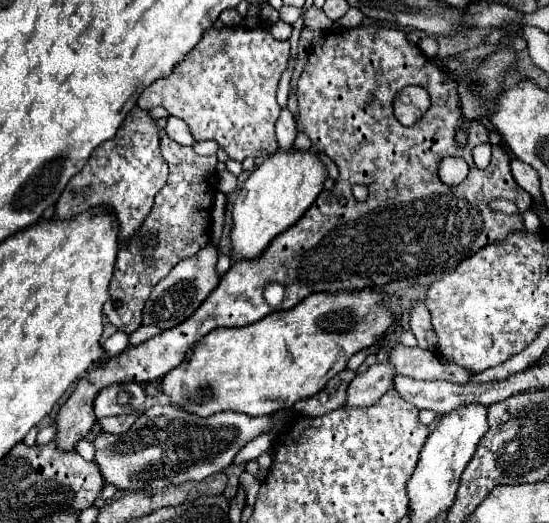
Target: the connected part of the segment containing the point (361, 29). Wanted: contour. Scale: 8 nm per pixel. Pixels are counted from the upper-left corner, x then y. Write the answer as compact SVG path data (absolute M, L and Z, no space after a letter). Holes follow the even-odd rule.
M357 26L343 32L327 32L321 44L309 48L309 60L299 76L297 98L299 98L299 114L295 118L297 132L307 134L311 140L311 150L317 154L327 154L329 158L333 158L333 162L339 168L339 178L335 180L333 190L321 192L315 204L307 210L307 214L303 214L303 218L297 224L293 224L289 230L279 234L257 262L245 262L245 260L233 262L231 270L221 278L219 286L207 296L201 308L197 308L197 312L189 316L189 320L161 332L159 336L139 346L125 350L121 356L111 358L103 366L101 364L97 368L91 366L55 418L55 426L57 426L55 444L61 452L73 452L77 442L87 438L87 434L93 430L97 422L97 418L93 416L93 396L97 396L101 388L107 388L109 384L121 380L129 380L137 384L159 380L165 374L169 374L173 368L177 368L177 364L181 364L181 360L189 354L189 350L211 330L221 326L229 326L229 328L247 326L275 312L275 308L271 308L263 298L263 290L271 282L285 286L285 298L277 310L289 310L315 292L329 292L329 294L357 292L363 288L383 286L395 280L405 280L421 274L447 274L455 270L457 264L461 264L461 260L469 258L485 244L503 240L511 230L523 228L521 212L531 208L533 198L513 180L509 168L509 156L501 146L493 146L491 164L485 170L479 170L475 166L471 156L473 148L483 142L489 142L485 126L481 122L465 124L455 80L447 72L437 68L433 60L425 58L419 46L407 42L405 32L397 28L379 28L379 26ZM409 84L423 86L431 96L431 106L423 114L423 118L417 120L413 126L401 126L393 116L393 98L399 90L403 90ZM461 128L465 128L469 142L465 148L455 148L453 138L455 132ZM447 156L461 156L469 164L467 178L457 186L443 184L437 174L439 162ZM353 184L367 186L369 196L365 202L357 202L353 198L351 194ZM341 196L347 200L345 206L339 206L337 202ZM501 198L515 202L519 214L495 212L489 206L489 202Z

